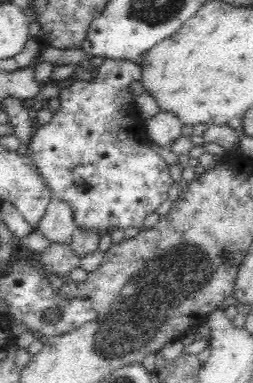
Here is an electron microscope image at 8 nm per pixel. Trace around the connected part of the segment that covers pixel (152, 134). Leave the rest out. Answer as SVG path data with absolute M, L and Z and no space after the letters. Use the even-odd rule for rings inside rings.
M161 110L158 114L146 119L145 133L152 145L161 150L163 147L170 147L176 138L182 136L180 131L182 126L182 122L172 111Z

